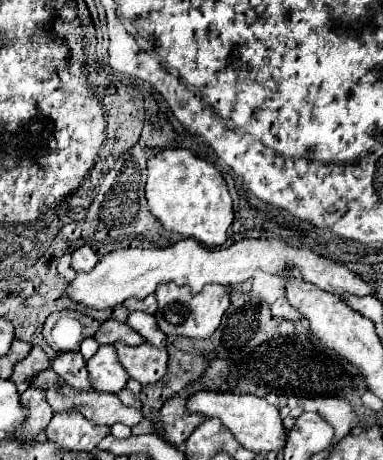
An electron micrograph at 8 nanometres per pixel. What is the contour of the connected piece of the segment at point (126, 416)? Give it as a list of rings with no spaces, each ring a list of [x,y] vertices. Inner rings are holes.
[[[47,368],[39,374],[35,374],[35,378],[31,378],[31,388],[41,388],[45,392],[45,398],[49,402],[49,406],[53,408],[53,412],[67,412],[67,410],[75,410],[75,412],[81,412],[87,420],[95,422],[95,424],[103,424],[103,426],[111,426],[115,422],[123,422],[127,426],[135,426],[143,414],[141,410],[137,408],[129,408],[125,406],[117,394],[111,394],[111,392],[97,392],[97,390],[75,390],[73,386],[69,386],[67,382],[63,382],[63,378],[59,378],[59,374],[53,372],[53,368]]]

